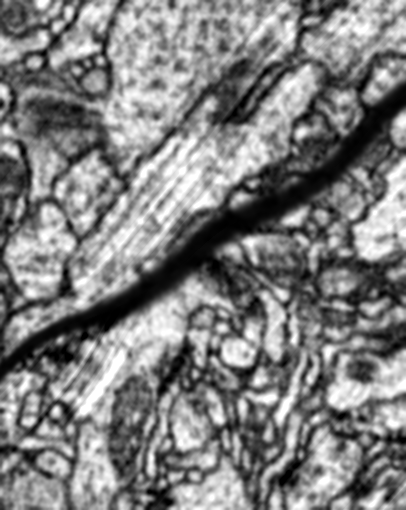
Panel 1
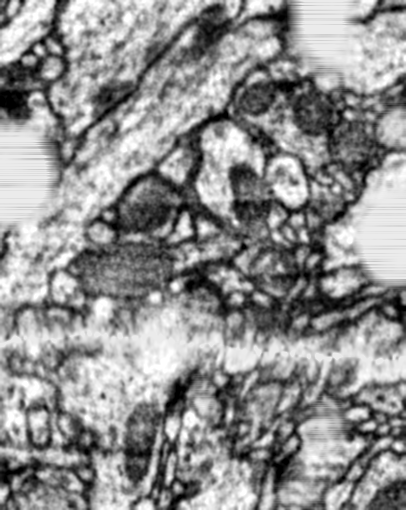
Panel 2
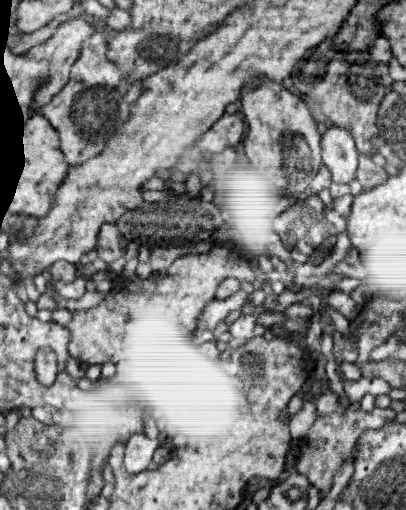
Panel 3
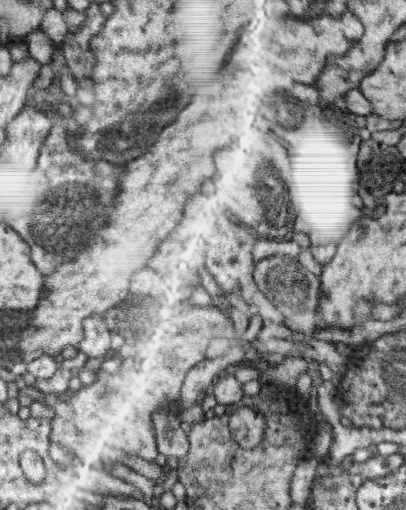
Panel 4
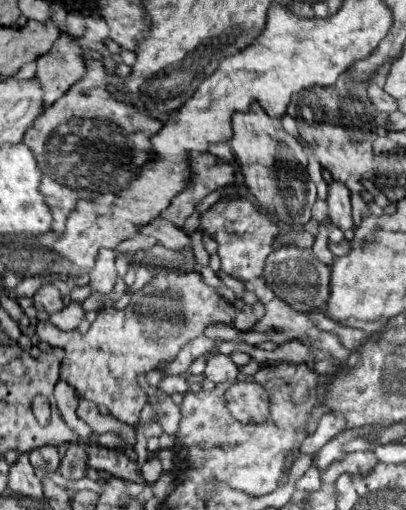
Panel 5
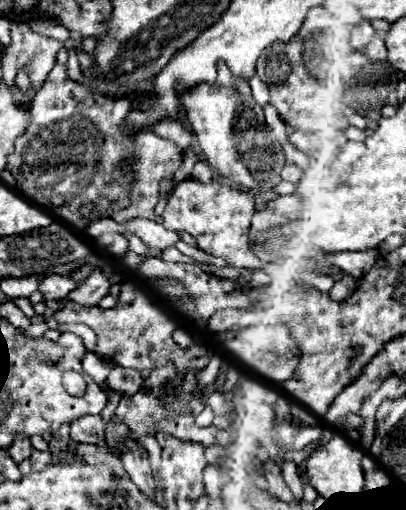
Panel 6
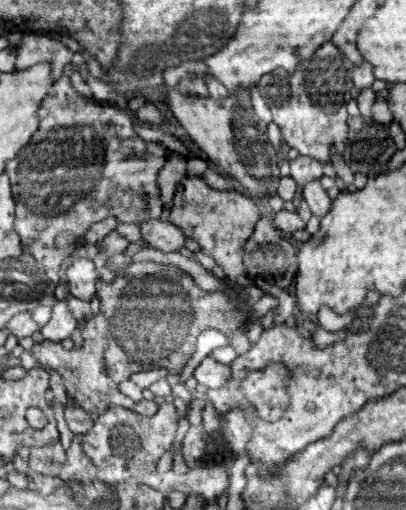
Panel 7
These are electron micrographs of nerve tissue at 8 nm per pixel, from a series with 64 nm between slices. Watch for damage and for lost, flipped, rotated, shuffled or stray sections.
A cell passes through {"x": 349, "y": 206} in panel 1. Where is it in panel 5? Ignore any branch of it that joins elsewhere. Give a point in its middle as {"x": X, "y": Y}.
{"x": 360, "y": 209}

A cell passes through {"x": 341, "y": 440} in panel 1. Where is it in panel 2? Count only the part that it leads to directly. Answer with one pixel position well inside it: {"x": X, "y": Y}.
{"x": 326, "y": 452}

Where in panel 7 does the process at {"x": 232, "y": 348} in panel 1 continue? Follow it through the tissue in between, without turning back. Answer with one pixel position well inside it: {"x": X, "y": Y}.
{"x": 211, "y": 374}

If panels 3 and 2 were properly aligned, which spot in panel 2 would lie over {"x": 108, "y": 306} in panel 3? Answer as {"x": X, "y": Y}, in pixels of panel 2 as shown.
{"x": 93, "y": 356}

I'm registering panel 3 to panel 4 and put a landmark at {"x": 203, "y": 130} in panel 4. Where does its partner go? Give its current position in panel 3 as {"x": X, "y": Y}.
{"x": 232, "y": 57}

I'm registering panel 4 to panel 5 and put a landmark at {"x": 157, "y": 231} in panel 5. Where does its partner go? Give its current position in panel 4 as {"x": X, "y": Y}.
{"x": 144, "y": 283}

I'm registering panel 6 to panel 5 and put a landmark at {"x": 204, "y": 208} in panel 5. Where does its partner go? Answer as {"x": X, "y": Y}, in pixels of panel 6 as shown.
{"x": 168, "y": 199}

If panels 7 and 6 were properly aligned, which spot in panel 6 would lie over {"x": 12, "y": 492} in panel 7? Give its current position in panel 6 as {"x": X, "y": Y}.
{"x": 54, "y": 462}

